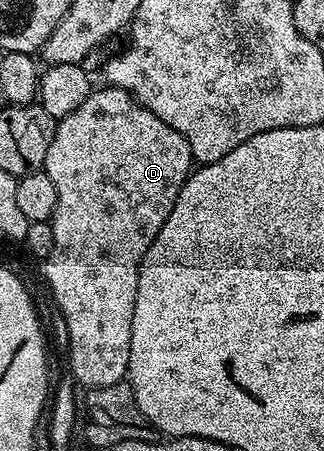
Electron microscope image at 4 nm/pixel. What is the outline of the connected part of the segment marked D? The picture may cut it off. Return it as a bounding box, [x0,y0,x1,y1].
[42,87,194,390]

